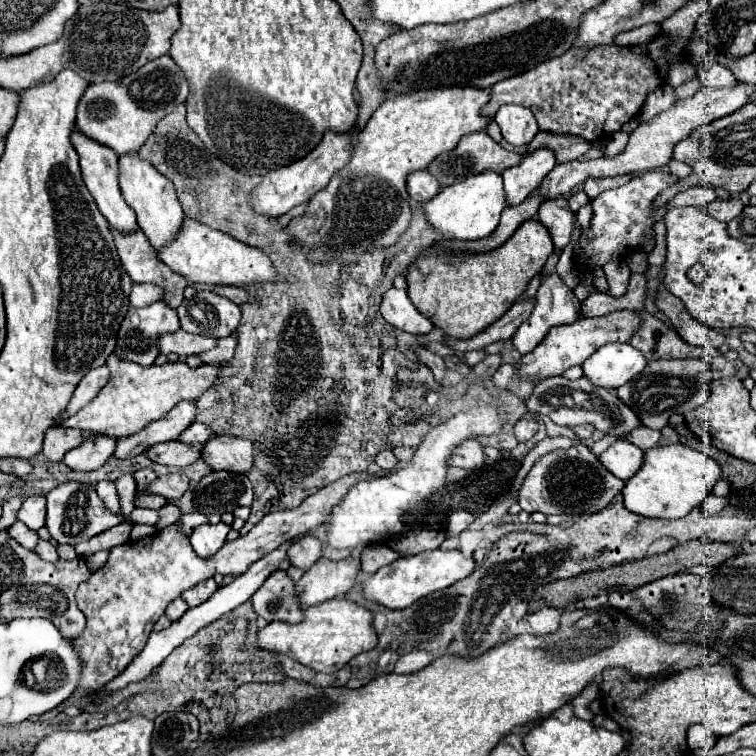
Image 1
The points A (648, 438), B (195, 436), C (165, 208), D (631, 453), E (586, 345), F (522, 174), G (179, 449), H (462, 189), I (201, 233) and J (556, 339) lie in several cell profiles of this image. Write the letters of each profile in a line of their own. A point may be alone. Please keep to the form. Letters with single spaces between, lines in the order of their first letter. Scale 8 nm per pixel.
A
B
C
D
E J
F
G
H
I

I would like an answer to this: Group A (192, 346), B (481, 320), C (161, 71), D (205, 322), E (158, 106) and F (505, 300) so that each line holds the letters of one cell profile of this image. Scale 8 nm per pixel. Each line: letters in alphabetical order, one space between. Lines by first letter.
A
B F
C E
D

